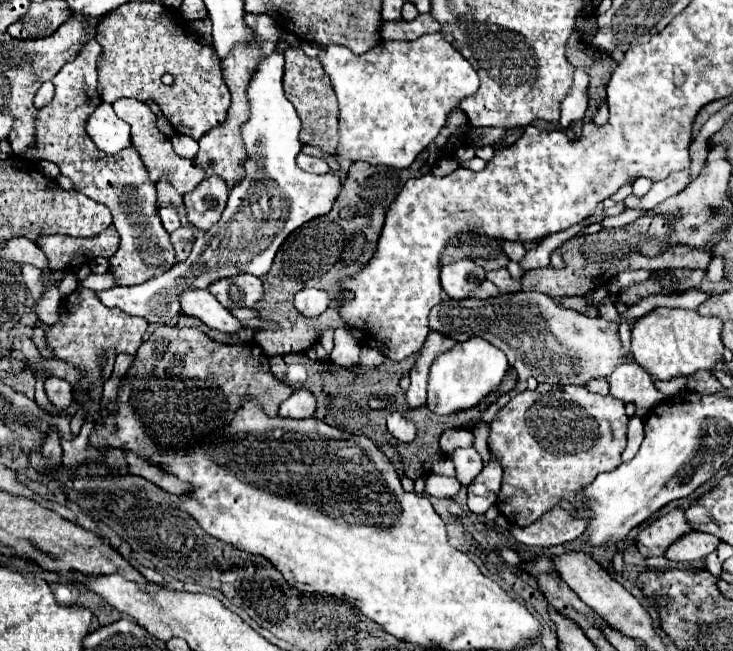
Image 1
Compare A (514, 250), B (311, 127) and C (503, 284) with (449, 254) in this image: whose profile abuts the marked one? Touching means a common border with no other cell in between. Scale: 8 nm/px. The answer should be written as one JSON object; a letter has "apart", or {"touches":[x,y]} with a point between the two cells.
{"A":{"touches":[503,251]},"B":"apart","C":{"touches":[496,269]}}

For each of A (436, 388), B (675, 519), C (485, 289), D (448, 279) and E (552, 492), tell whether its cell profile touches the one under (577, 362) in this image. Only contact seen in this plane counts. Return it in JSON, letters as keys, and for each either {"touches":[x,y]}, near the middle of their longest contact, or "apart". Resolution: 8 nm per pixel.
{"A":{"touches":[489,343]},"B":"apart","C":{"touches":[483,299]},"D":{"touches":[455,299]},"E":{"touches":[562,385]}}

